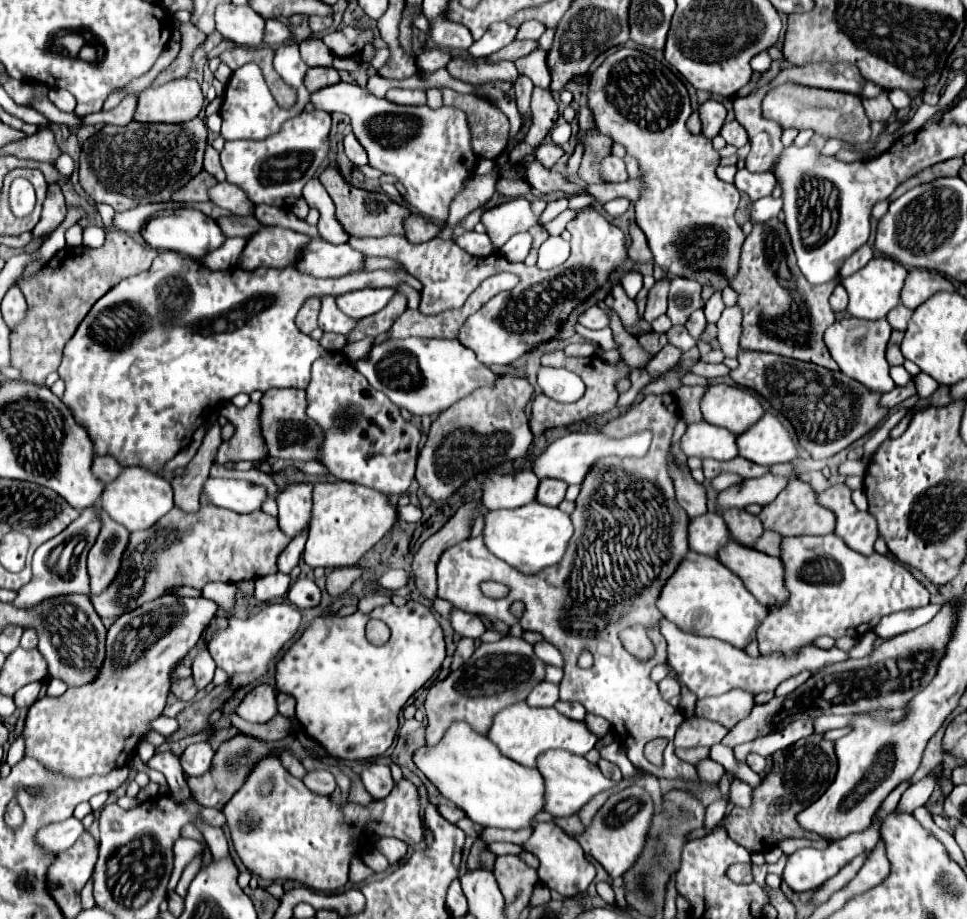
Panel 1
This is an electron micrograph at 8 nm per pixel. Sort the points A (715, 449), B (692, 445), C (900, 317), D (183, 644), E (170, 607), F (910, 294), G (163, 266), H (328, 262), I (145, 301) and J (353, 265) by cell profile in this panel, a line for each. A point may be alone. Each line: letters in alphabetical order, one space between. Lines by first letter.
A B
C
D E
F
G I
H J

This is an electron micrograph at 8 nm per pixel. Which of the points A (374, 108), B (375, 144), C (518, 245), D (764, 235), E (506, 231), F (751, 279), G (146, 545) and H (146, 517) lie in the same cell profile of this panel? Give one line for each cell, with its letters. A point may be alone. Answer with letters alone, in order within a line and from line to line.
A B
C
D F
E
G
H

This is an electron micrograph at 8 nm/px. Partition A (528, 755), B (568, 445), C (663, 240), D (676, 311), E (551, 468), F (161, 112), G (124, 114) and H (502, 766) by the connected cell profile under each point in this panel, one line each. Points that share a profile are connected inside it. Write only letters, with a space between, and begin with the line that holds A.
A
B E
C
D
F
G
H

